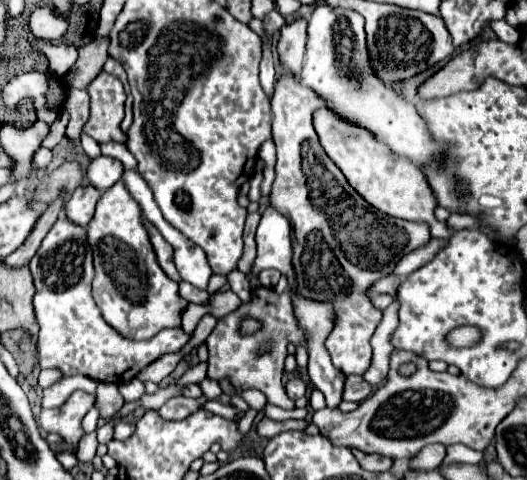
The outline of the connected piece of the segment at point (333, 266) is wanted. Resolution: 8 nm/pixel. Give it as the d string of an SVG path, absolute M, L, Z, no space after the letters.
M295 75L277 77L271 97L277 165L269 205L291 223L295 291L305 299L333 305L335 325L325 339L333 365L345 375L363 375L373 357L369 341L381 321L381 309L371 303L367 291L377 279L389 275L403 255L423 247L431 235L425 223L403 221L377 211L347 183L319 145L313 127L313 113L323 105L325 99L303 87Z

